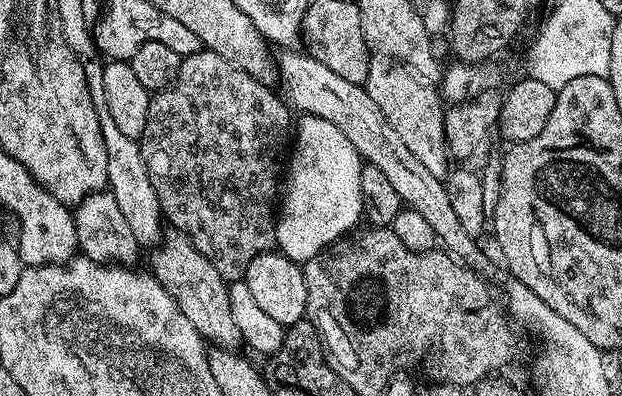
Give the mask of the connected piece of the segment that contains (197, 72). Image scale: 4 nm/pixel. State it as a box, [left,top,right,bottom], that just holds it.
[138,48,294,284]

